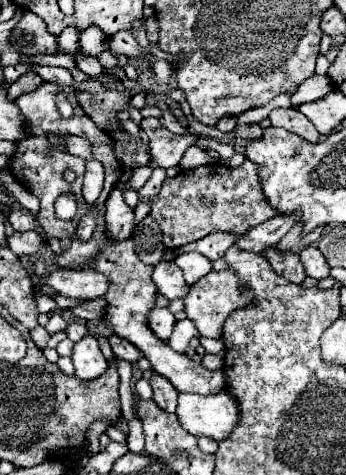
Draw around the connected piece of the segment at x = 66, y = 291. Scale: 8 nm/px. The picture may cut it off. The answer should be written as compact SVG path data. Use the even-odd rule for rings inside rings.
M58 269L46 277L46 283L64 297L98 299L108 291L108 277L96 269Z

